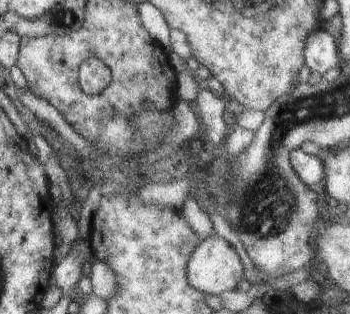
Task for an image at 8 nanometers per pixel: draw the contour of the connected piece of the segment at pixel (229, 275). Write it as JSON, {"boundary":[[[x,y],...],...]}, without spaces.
{"boundary":[[[212,234],[210,237],[201,240],[190,256],[190,261],[186,266],[186,276],[188,285],[198,289],[204,295],[222,295],[228,291],[236,290],[242,280],[243,265],[234,247],[222,236]]]}

